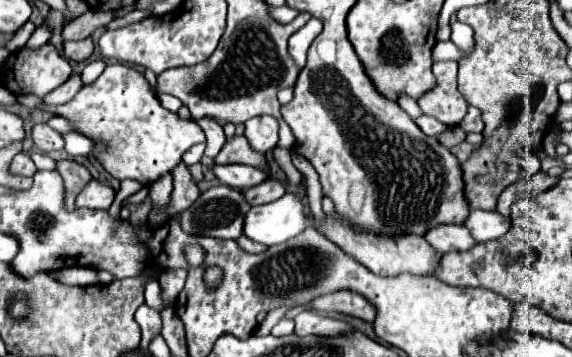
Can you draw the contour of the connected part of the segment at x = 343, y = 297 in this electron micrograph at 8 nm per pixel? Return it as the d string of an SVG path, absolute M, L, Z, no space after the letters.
M338 290L338 292L318 296L316 300L312 300L312 308L322 310L322 312L332 312L332 310L344 312L344 314L362 318L366 322L372 322L376 318L374 304L362 294L352 292L352 290Z

